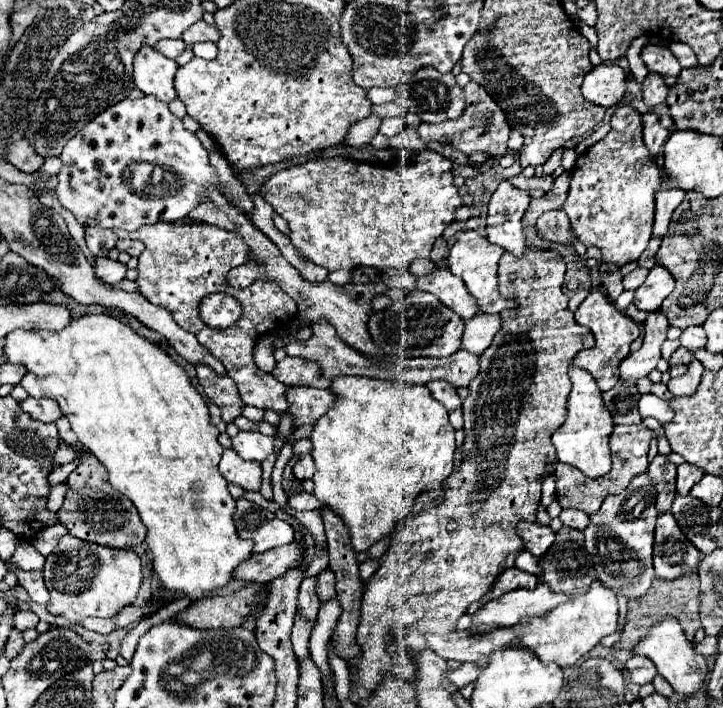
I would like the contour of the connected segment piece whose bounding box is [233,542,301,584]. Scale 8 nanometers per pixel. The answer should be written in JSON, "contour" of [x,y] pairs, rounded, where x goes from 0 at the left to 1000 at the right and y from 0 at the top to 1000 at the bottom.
{"contour":[[[402,766],[397,771],[364,782],[347,782],[325,802],[322,816],[336,822],[372,825],[383,814],[391,814],[402,799],[408,799],[414,788],[416,788],[416,774],[411,766]]]}

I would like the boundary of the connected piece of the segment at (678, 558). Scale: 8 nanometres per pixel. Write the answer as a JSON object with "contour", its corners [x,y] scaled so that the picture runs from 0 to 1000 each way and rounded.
{"contour":[[[911,726],[903,768],[906,811],[914,816],[936,816],[950,802],[961,802],[967,797],[967,782],[970,780],[964,780],[964,774],[953,768],[953,763],[936,743],[931,726]]]}

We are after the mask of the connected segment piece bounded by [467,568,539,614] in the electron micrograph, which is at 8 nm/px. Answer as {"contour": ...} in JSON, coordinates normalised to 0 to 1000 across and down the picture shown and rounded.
{"contour":[[[704,802],[704,805],[698,805],[698,808],[687,816],[687,822],[682,825],[679,836],[676,836],[668,847],[654,850],[654,853],[649,856],[646,867],[657,867],[657,864],[660,864],[663,859],[668,859],[674,850],[693,845],[698,836],[707,836],[707,833],[715,833],[715,831],[732,831],[732,833],[737,833],[743,825],[746,825],[746,816],[743,816],[743,814],[729,811],[729,808],[718,805],[718,802]]]}

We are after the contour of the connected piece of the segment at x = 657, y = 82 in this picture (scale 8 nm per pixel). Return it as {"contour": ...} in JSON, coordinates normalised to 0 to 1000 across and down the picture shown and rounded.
{"contour":[[[898,102],[895,110],[889,113],[889,141],[892,141],[892,147],[898,153],[903,153],[909,147],[917,147],[923,130],[925,130],[925,121],[920,119],[920,110]]]}

